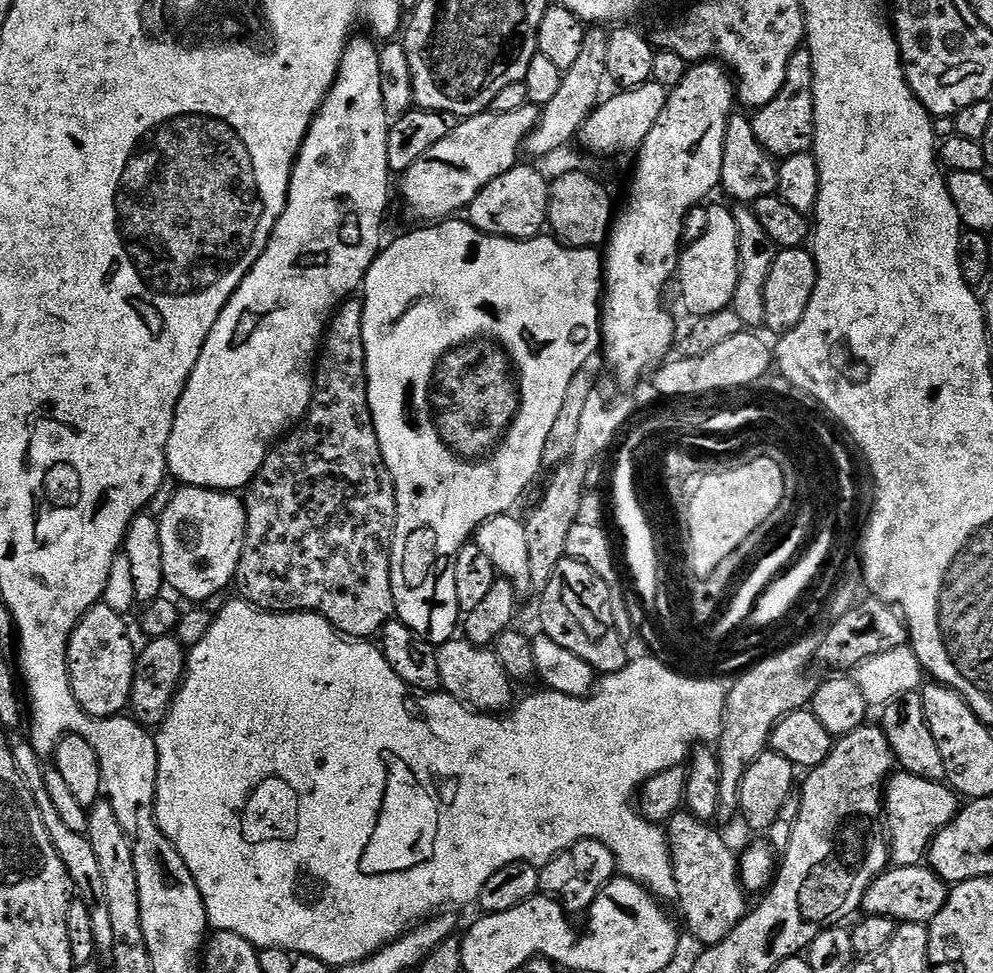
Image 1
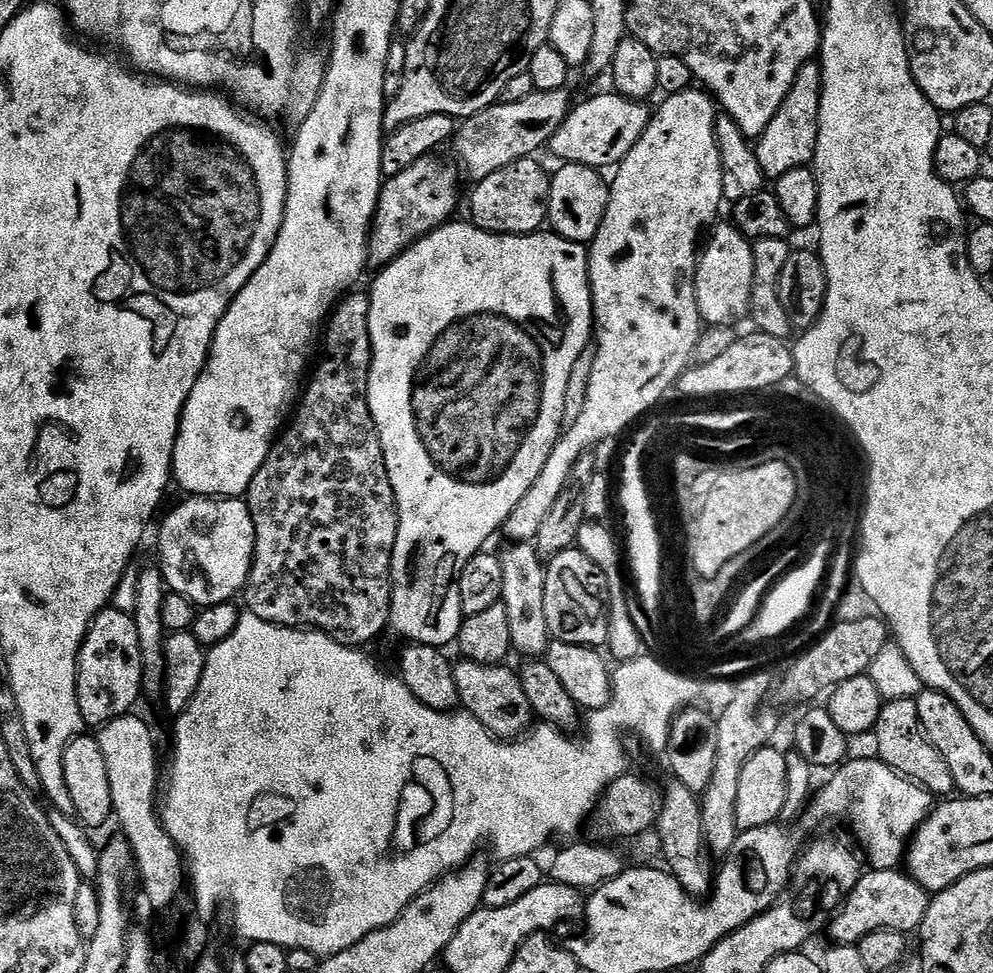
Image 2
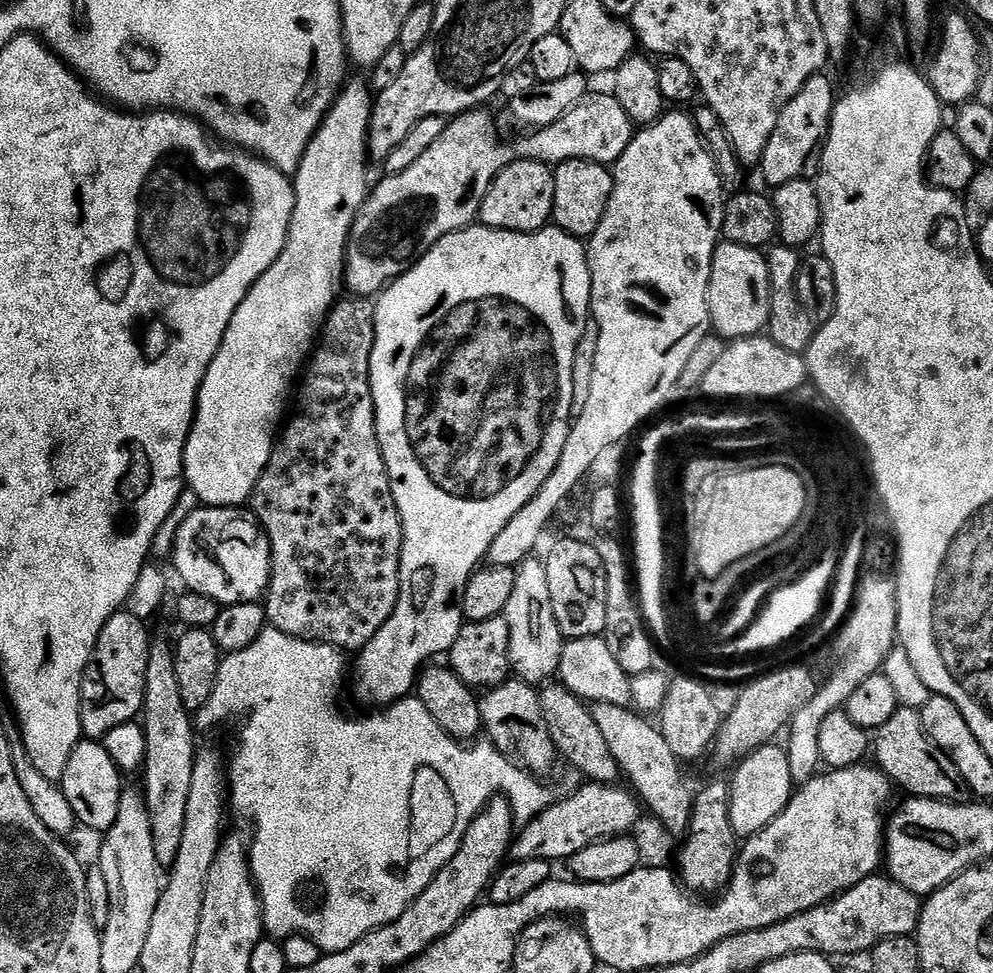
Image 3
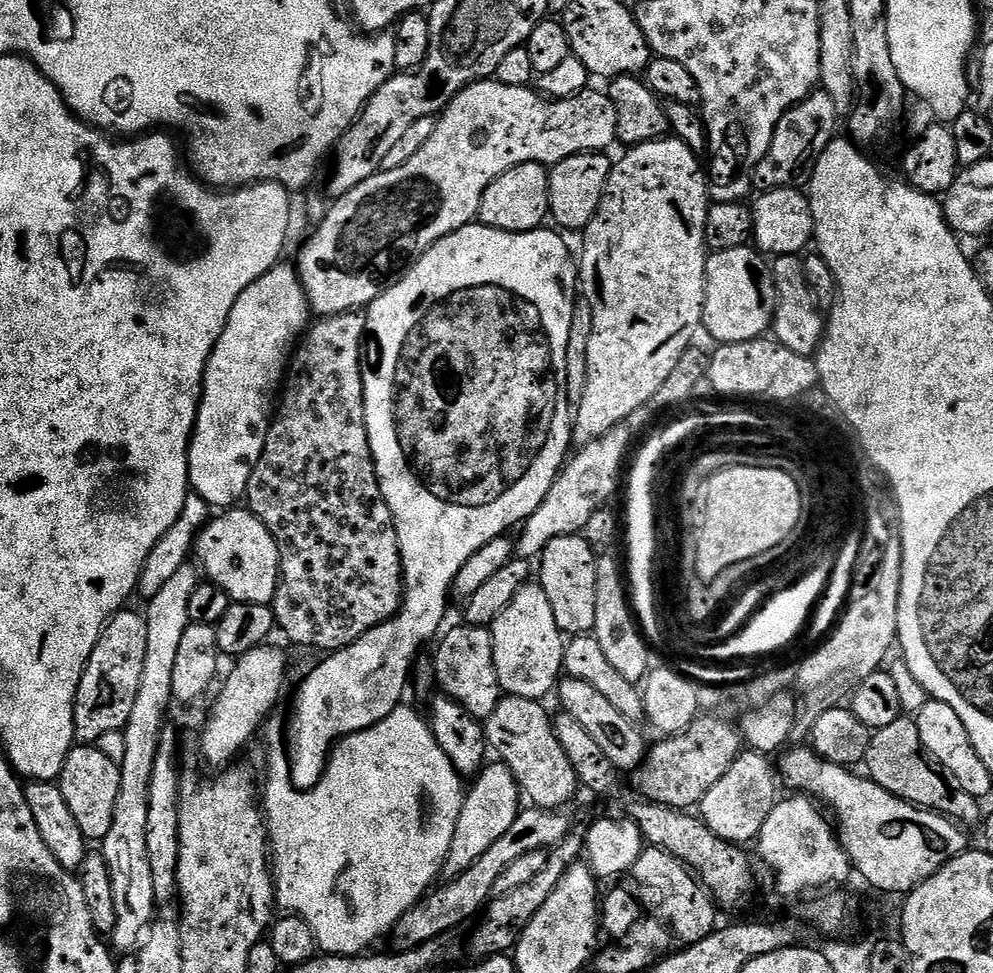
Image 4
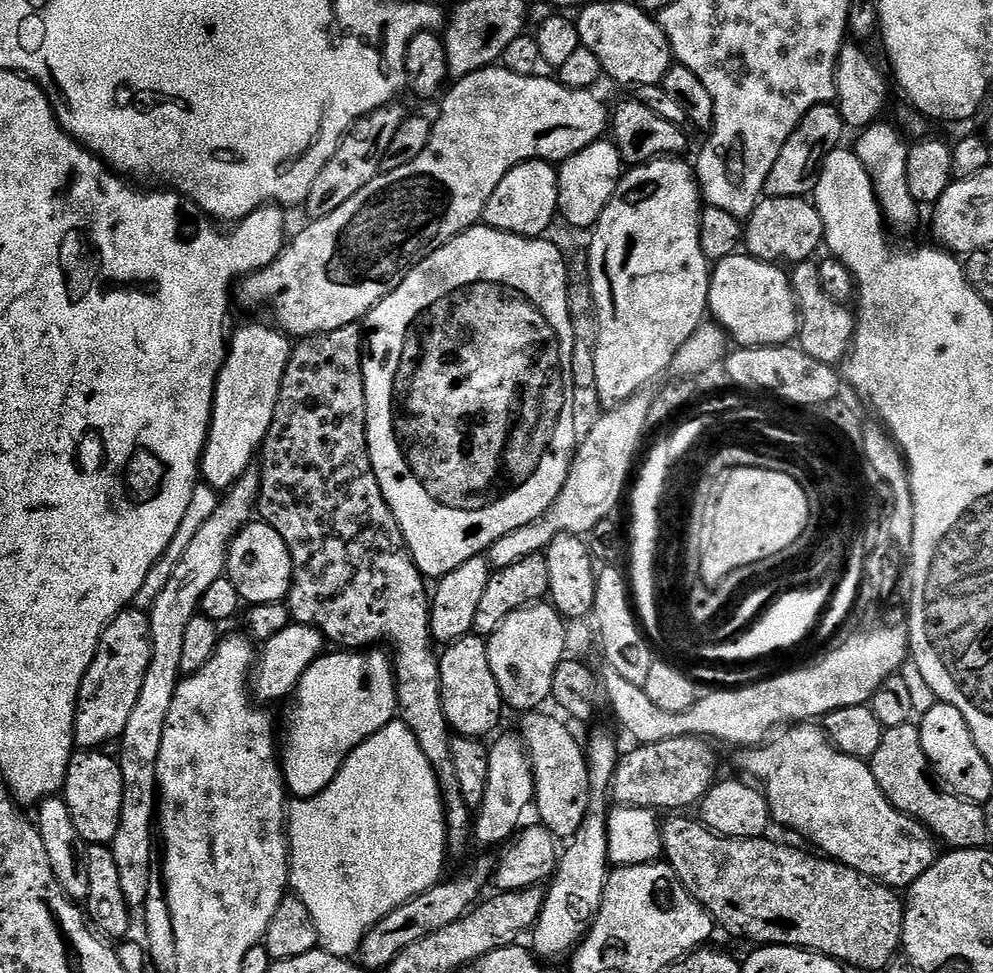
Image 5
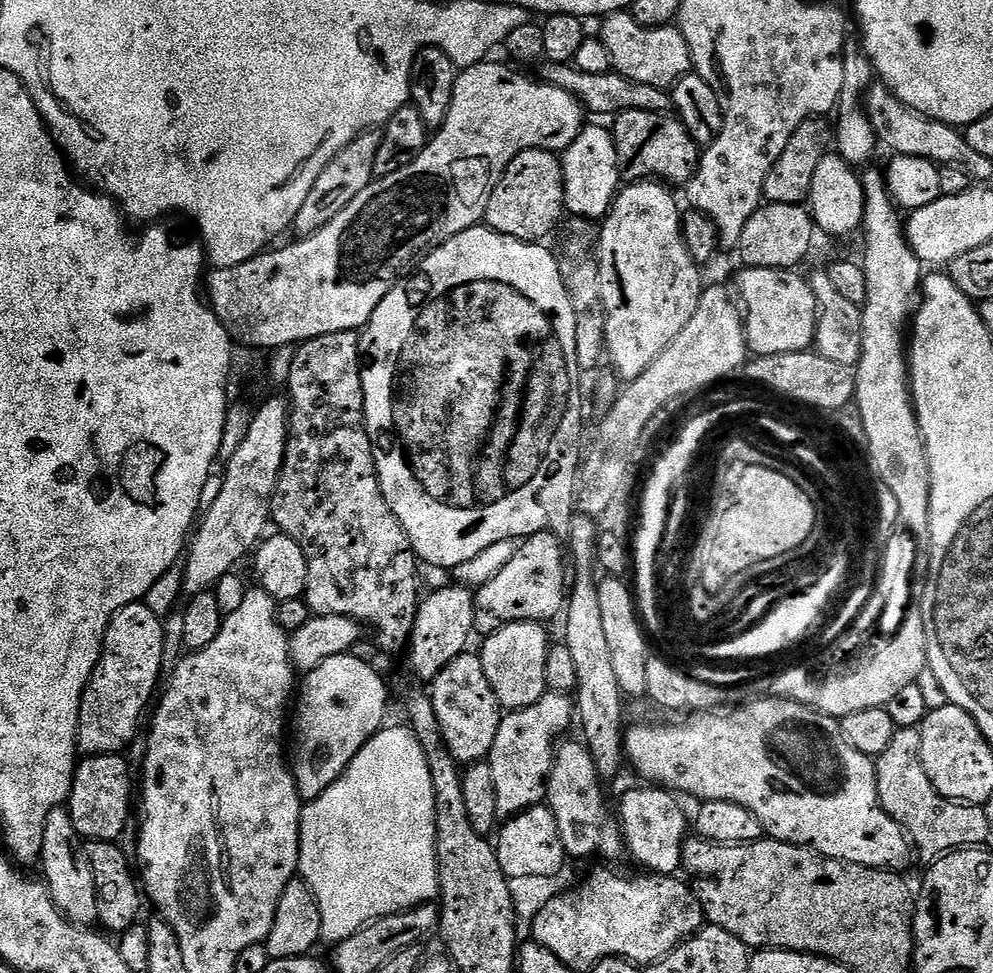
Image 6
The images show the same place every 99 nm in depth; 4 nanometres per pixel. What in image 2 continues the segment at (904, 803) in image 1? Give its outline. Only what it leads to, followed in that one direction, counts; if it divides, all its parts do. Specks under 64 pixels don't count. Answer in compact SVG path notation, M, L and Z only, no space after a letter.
M849 758L831 773L824 785L815 789L802 813L808 828L816 828L823 820L848 820L847 827L860 845L867 863L877 872L896 870L905 863L912 836L934 807L934 797L921 784L906 779L878 758Z

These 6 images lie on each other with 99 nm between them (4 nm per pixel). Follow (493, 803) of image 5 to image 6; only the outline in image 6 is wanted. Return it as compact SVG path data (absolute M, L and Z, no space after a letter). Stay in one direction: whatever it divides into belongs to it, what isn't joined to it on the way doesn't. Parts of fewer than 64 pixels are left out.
M546 691L534 706L517 708L501 715L498 734L486 763L494 770L494 794L498 798L498 814L511 818L527 808L545 803L548 775L552 773L554 749L560 735L574 724L574 700L562 692Z

